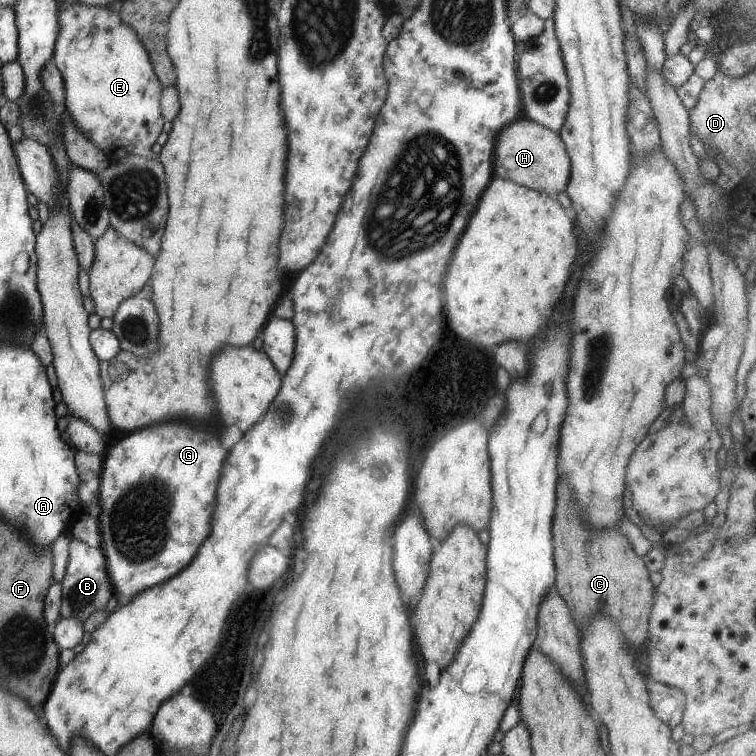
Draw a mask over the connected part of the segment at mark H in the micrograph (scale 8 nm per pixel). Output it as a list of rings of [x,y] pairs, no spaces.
[[[515,120],[499,130],[495,140],[494,177],[514,182],[547,196],[555,196],[565,188],[571,174],[571,163],[565,144],[557,132],[551,132],[532,120]]]

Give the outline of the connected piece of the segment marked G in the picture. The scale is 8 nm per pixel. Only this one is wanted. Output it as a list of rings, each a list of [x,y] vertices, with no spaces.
[[[157,424],[157,426],[149,426],[149,428],[145,426],[143,429],[135,430],[127,436],[123,436],[116,444],[105,450],[96,497],[99,506],[97,519],[99,534],[101,534],[100,550],[105,556],[105,570],[107,570],[109,582],[111,582],[112,592],[120,603],[130,600],[145,588],[151,588],[151,586],[175,576],[177,572],[181,572],[193,560],[193,556],[195,556],[201,543],[207,538],[211,528],[210,520],[215,508],[217,481],[226,453],[227,450],[217,442],[217,438],[213,438],[207,432],[195,432],[195,430],[187,428],[185,424]]]

